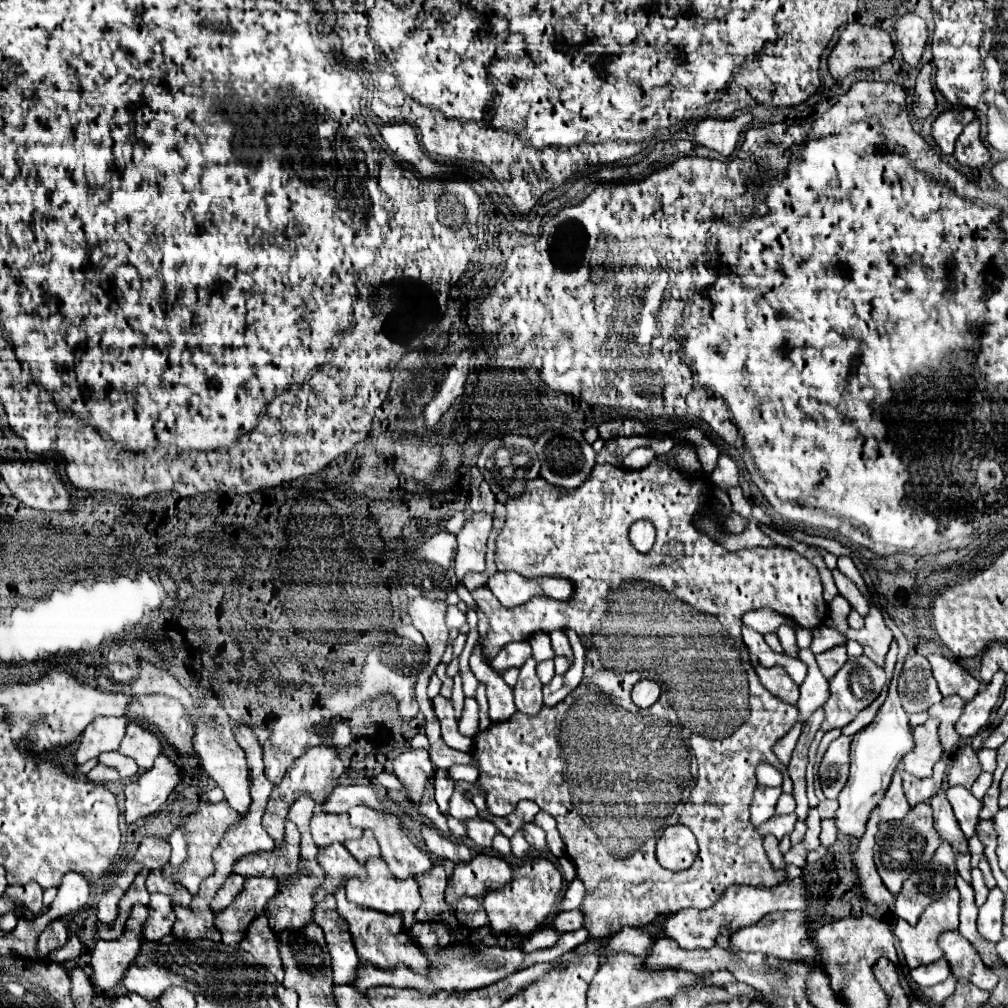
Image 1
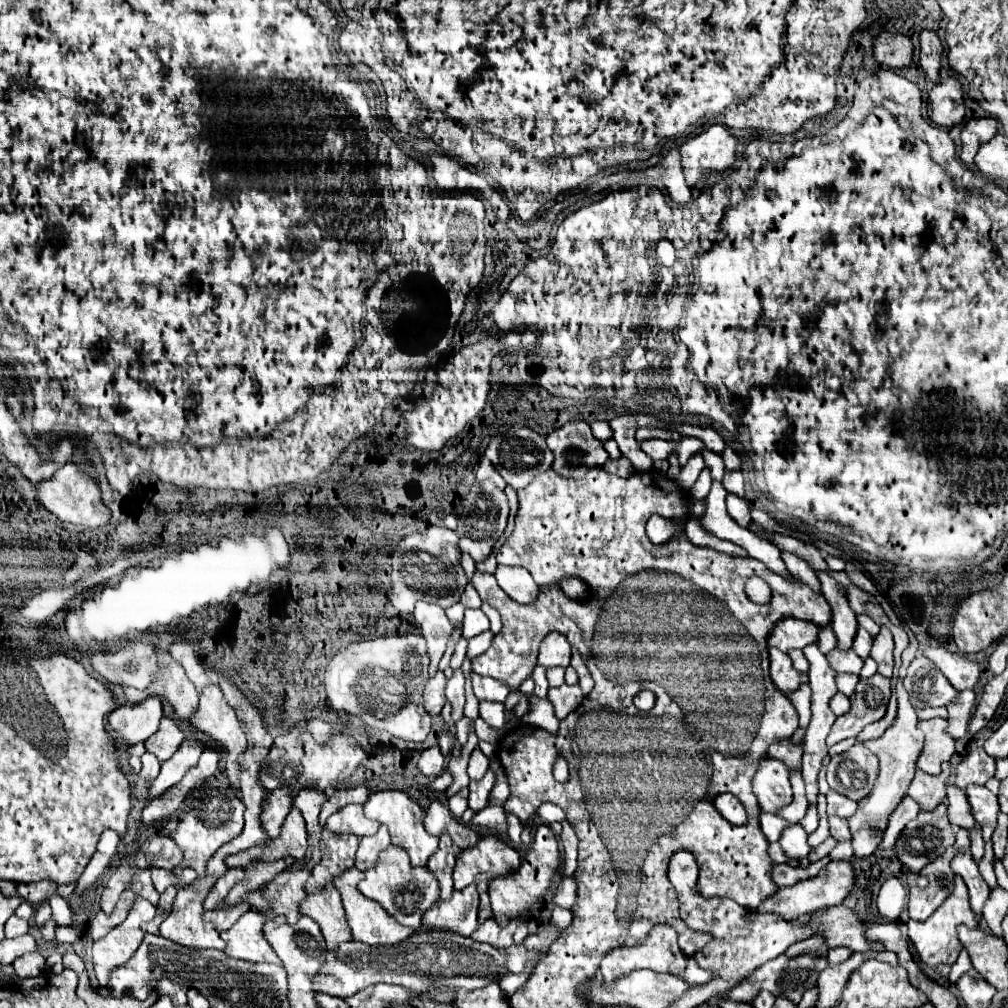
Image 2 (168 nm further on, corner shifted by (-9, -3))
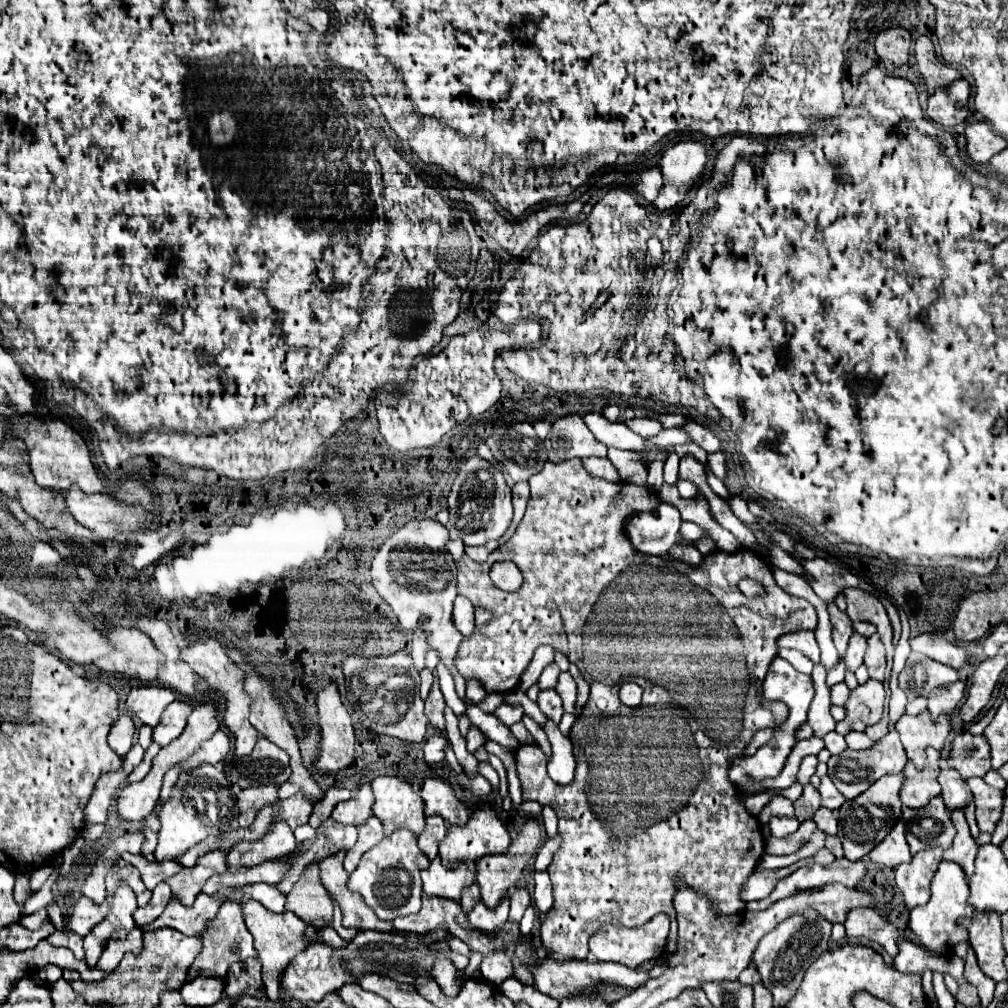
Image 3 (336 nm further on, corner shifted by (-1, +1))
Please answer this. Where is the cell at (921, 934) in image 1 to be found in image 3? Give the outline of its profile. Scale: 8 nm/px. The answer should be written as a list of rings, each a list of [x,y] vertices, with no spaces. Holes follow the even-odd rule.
[[[941,863],[931,881],[931,899],[927,905],[915,907],[909,913],[909,927],[919,937],[921,945],[937,955],[953,955],[953,947],[959,941],[967,941],[967,931],[957,925],[959,917],[973,917],[975,909],[969,905],[969,885],[965,873],[957,863]]]

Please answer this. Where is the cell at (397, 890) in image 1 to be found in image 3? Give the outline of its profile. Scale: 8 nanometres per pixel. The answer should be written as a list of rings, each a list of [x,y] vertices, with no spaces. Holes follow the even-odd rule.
[[[401,829],[393,835],[381,839],[375,847],[371,847],[359,861],[357,869],[349,875],[349,891],[357,891],[363,895],[365,903],[385,921],[393,921],[393,915],[399,913],[415,913],[419,895],[419,871],[429,865],[427,857],[417,847],[417,839],[411,831]],[[409,883],[409,885],[407,885]],[[413,887],[413,891],[411,891]]]

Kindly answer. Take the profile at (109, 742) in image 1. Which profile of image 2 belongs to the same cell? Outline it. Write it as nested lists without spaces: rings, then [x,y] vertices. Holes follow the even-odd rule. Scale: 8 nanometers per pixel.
[[[147,697],[135,705],[123,705],[109,715],[109,725],[119,729],[119,737],[135,745],[149,739],[159,729],[163,717],[163,705],[159,697]]]

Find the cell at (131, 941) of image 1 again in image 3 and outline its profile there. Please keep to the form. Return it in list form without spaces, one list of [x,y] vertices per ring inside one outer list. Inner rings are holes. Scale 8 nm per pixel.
[[[127,885],[117,887],[107,917],[99,925],[95,925],[91,933],[83,939],[85,961],[89,967],[93,967],[99,961],[109,939],[125,939],[129,935],[129,931],[135,927],[135,921],[133,921],[135,909],[137,909],[137,901],[133,891]]]

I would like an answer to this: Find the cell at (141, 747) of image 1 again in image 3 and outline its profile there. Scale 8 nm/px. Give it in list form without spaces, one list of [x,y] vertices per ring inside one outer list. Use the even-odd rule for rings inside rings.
[[[173,701],[161,715],[161,721],[157,727],[153,727],[153,743],[159,747],[165,747],[171,743],[181,731],[185,729],[187,723],[187,713],[193,711],[193,705],[187,701]]]

